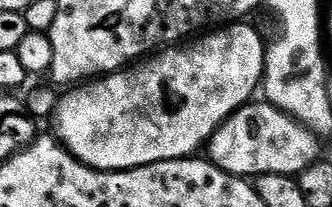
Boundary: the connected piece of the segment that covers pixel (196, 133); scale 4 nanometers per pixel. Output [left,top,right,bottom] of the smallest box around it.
[51,21,267,171]

